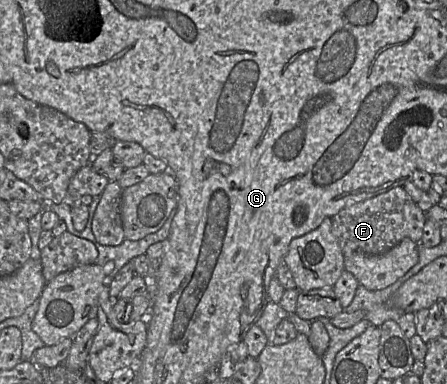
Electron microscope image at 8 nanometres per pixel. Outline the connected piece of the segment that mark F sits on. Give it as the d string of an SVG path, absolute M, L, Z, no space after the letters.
M402 186L343 208L331 217L332 233L338 239L344 257L380 255L409 238L420 243L426 214L414 203Z

